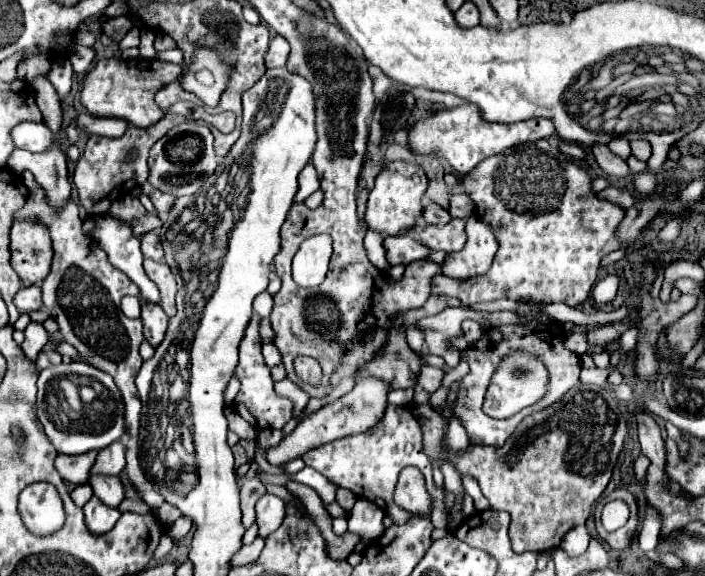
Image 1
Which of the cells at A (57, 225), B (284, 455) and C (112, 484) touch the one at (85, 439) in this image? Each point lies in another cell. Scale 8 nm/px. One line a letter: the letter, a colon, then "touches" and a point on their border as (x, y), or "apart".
A: touches (116, 386)
B: apart
C: apart

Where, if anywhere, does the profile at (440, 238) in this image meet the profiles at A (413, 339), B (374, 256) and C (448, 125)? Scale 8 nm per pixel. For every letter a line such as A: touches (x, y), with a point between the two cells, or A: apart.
A: apart
B: apart
C: apart

